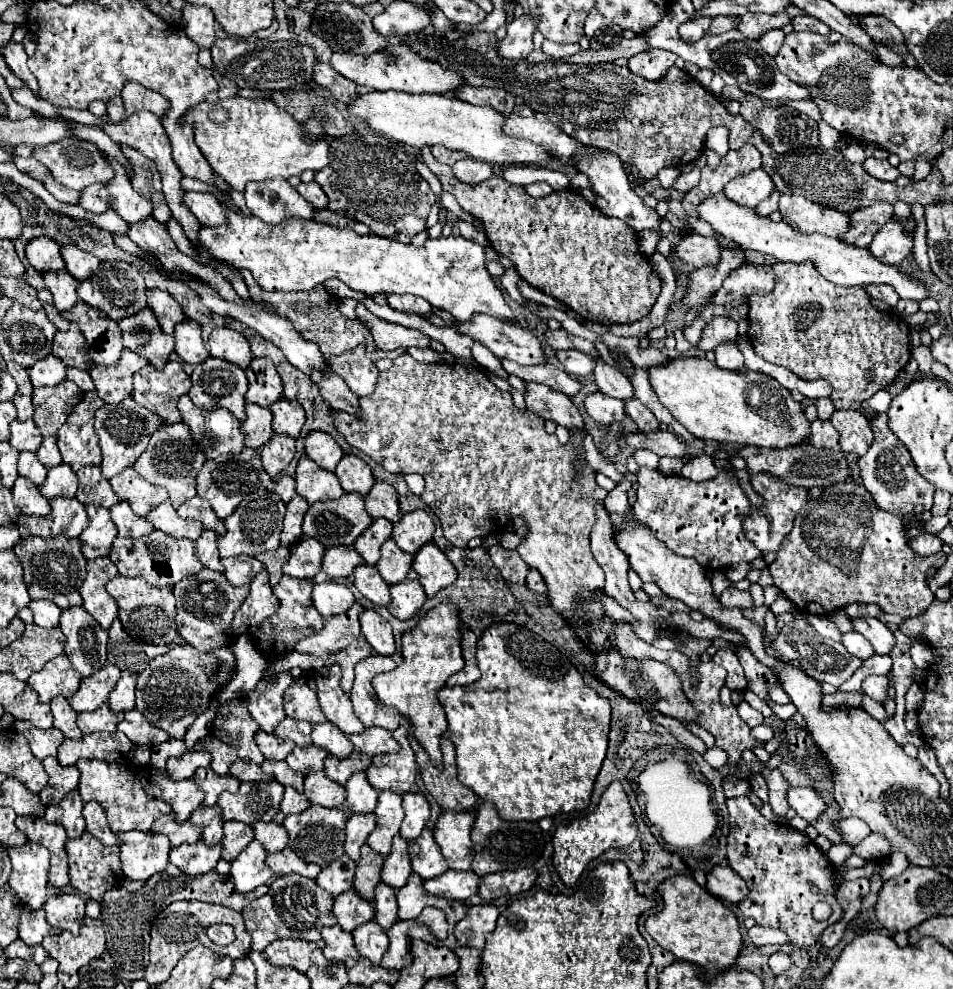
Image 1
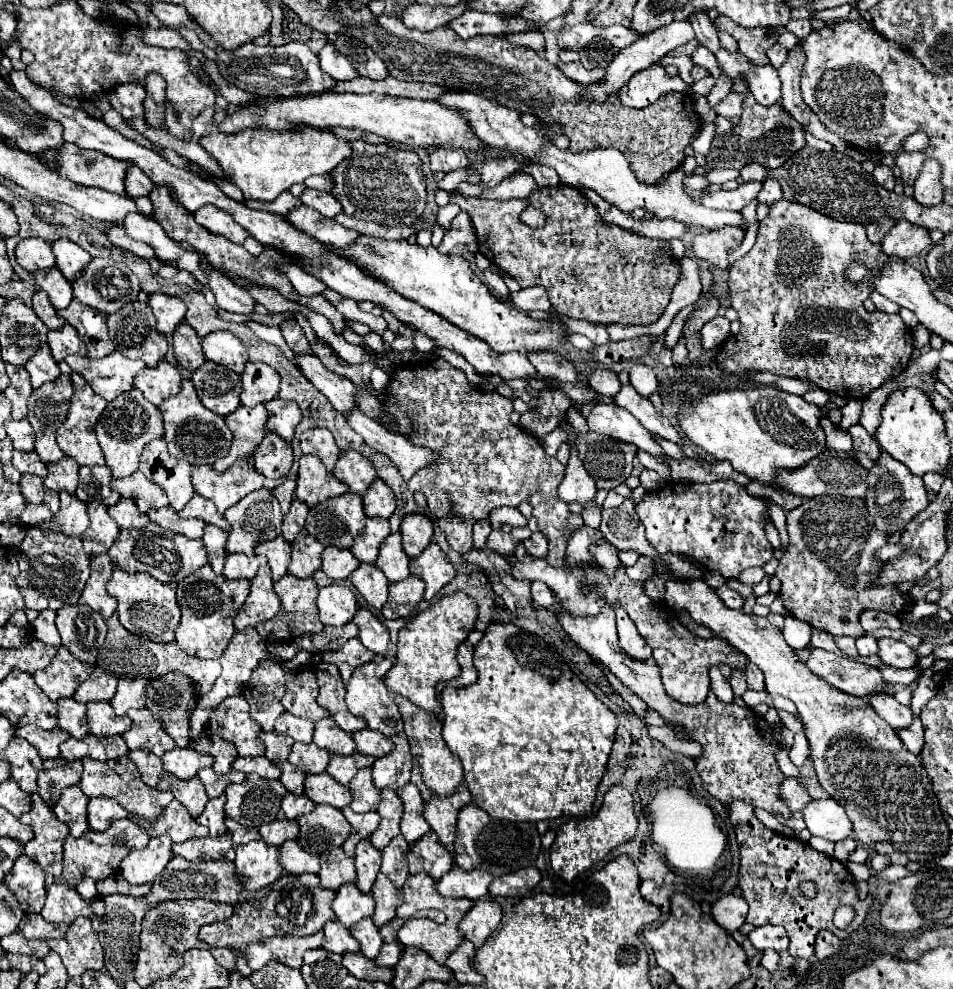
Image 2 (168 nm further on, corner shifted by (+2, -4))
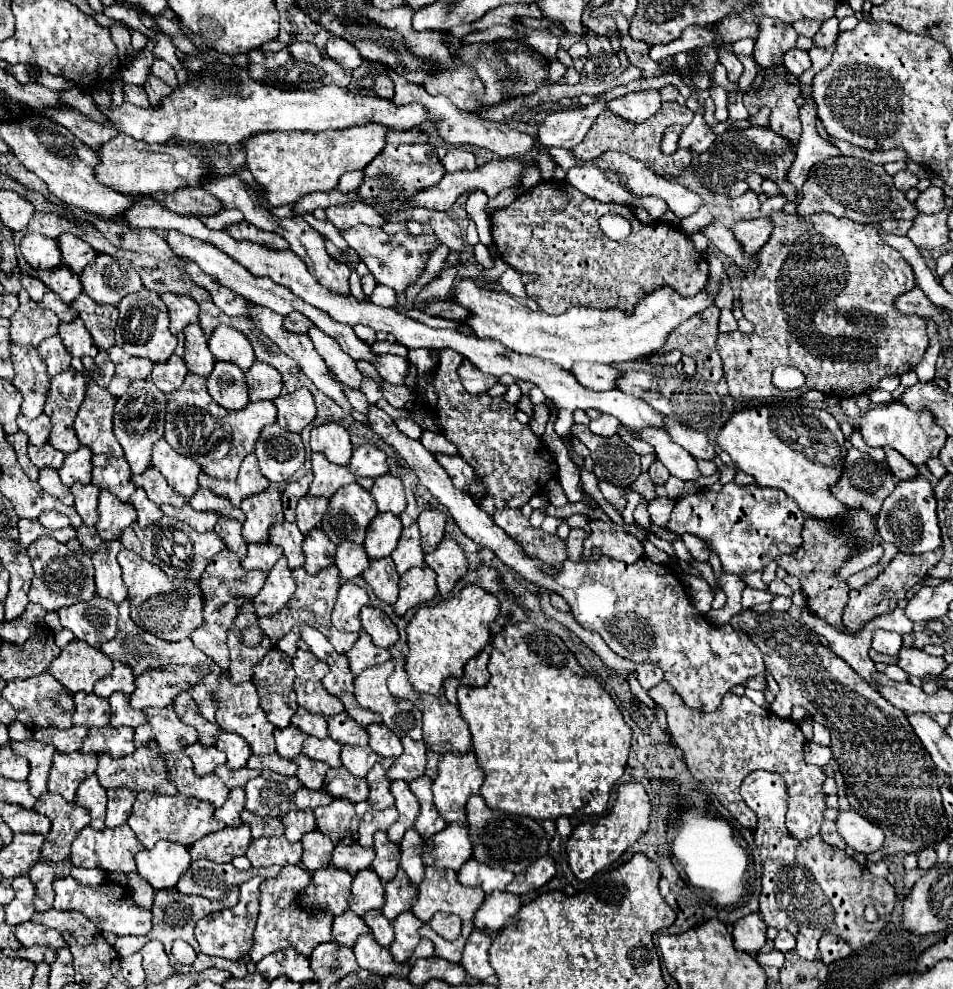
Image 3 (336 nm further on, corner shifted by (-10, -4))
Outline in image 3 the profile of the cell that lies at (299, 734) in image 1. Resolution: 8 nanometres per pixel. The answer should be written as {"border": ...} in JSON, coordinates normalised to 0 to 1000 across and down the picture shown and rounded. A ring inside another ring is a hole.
{"border":[[[313,717],[306,725],[306,733],[311,733],[315,739],[327,743],[327,745],[334,745],[334,747],[340,747],[344,745],[344,731],[342,731],[342,725],[340,723],[332,723],[332,721],[325,721],[321,717]]]}

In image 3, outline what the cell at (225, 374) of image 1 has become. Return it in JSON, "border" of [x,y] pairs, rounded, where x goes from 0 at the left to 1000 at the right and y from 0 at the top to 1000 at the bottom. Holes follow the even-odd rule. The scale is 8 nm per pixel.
{"border":[[[229,365],[225,369],[218,381],[218,395],[237,416],[250,416],[262,407],[256,375],[237,365]]]}

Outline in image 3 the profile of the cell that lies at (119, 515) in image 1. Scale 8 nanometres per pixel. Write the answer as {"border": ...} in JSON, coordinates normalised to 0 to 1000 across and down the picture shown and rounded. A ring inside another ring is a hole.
{"border":[[[143,494],[143,498],[134,505],[134,509],[143,515],[143,519],[145,519],[145,531],[147,533],[155,533],[155,531],[164,529],[170,523],[170,517],[153,503],[151,494]]]}

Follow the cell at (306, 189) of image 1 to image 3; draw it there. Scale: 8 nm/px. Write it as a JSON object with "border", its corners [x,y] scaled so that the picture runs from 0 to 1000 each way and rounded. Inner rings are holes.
{"border":[[[382,205],[374,207],[348,207],[348,211],[342,211],[342,221],[353,228],[353,232],[365,232],[376,225],[388,228],[388,230],[403,230],[403,221]]]}

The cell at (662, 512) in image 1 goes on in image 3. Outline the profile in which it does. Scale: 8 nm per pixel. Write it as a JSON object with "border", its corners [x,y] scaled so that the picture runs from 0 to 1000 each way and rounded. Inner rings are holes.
{"border":[[[764,488],[753,498],[735,494],[732,498],[714,503],[699,533],[711,541],[726,539],[735,543],[743,553],[747,553],[747,557],[751,557],[762,579],[789,581],[800,577],[814,563],[839,553],[842,529],[844,521],[839,519],[839,513],[823,496],[795,490],[774,492]]]}

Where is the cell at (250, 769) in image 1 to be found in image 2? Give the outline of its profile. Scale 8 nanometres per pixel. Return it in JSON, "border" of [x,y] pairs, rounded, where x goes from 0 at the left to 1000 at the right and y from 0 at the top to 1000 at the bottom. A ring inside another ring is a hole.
{"border":[[[250,765],[243,771],[243,778],[254,780],[254,782],[271,782],[273,786],[279,786],[279,788],[294,786],[294,778],[279,765]]]}

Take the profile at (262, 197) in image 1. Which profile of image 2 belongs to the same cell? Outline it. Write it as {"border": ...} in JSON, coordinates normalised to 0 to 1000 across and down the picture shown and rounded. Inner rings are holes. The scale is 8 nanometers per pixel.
{"border":[[[321,207],[306,211],[302,215],[302,225],[306,225],[311,232],[323,236],[325,240],[329,240],[332,244],[340,248],[365,250],[378,240],[376,234],[355,228],[350,221],[336,219],[336,215],[332,215],[329,211],[323,211]]]}

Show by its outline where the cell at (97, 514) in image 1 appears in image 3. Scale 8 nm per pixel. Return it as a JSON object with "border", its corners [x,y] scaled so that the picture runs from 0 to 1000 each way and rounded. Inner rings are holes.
{"border":[[[105,496],[105,527],[101,529],[101,537],[109,547],[126,545],[126,539],[143,527],[143,517],[136,509],[126,507],[122,501],[113,496]]]}

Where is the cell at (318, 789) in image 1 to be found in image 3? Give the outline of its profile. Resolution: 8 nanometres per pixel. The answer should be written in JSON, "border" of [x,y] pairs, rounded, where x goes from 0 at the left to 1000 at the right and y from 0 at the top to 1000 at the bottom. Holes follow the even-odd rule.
{"border":[[[361,776],[344,778],[340,786],[340,798],[350,808],[365,808],[367,812],[378,812],[386,808],[386,792],[384,788],[369,786]]]}

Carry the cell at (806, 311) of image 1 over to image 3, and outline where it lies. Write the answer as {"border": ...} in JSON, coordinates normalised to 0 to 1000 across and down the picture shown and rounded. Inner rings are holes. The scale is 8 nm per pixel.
{"border":[[[814,213],[808,217],[810,240],[793,256],[795,272],[783,276],[776,286],[776,310],[791,329],[787,339],[768,335],[753,339],[753,359],[760,365],[760,379],[768,401],[842,401],[850,393],[879,403],[898,401],[917,393],[925,381],[957,375],[974,351],[972,327],[963,319],[946,319],[938,310],[938,300],[961,290],[957,270],[946,258],[930,248],[915,228],[902,228],[873,215],[837,217]],[[816,369],[829,369],[844,377],[846,387],[837,393],[816,393],[810,387],[810,375]]]}

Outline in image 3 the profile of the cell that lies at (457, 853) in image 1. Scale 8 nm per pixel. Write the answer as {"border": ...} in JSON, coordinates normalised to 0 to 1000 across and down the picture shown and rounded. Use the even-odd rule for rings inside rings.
{"border":[[[497,761],[466,763],[460,771],[460,786],[455,788],[453,802],[462,826],[474,834],[489,834],[489,810],[493,804],[504,802],[508,780],[504,780]]]}

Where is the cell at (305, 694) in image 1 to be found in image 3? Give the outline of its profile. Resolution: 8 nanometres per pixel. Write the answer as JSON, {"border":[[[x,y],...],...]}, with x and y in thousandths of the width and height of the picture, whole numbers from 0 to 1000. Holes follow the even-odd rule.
{"border":[[[313,656],[306,664],[306,674],[311,678],[308,699],[315,715],[342,725],[361,719],[361,713],[338,693],[338,685],[344,680],[344,672],[340,668],[336,668],[327,658]]]}

